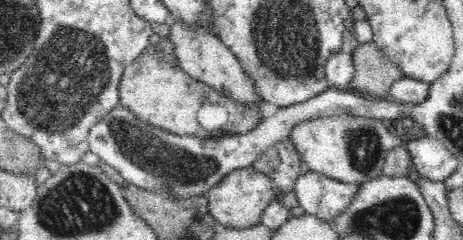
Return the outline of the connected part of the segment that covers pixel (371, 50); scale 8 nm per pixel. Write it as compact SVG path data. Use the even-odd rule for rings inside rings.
M373 41L359 43L351 54L355 70L349 89L355 93L386 97L392 83L404 76L396 62Z

